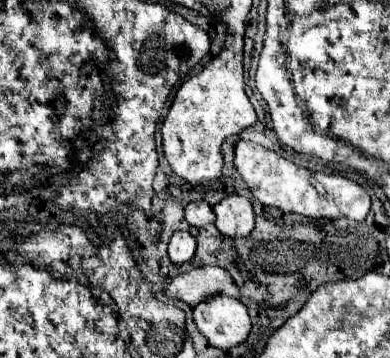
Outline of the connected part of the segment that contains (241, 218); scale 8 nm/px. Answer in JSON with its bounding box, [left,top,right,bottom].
[213,195,255,237]

